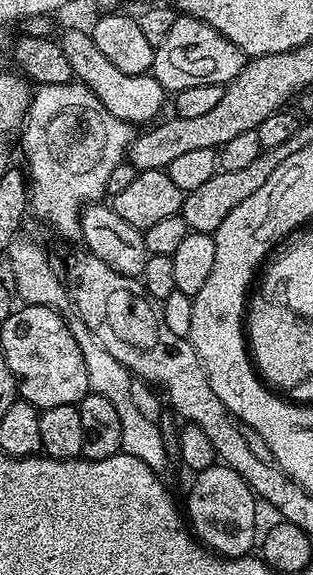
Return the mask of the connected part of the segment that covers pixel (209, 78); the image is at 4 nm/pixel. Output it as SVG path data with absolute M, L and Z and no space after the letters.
M179 16L167 40L156 46L153 52L152 75L166 92L176 92L183 88L196 88L199 84L225 86L239 72L247 61L246 55L231 40L227 40L211 24L198 18Z

